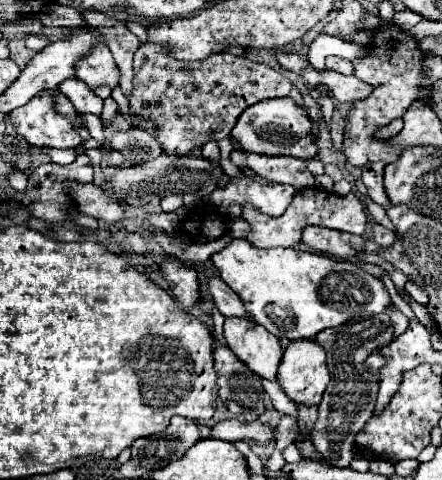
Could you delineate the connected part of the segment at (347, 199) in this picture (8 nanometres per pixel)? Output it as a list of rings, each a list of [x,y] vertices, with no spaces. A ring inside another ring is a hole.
[[[322,188],[298,190],[292,204],[280,218],[270,218],[264,212],[258,212],[258,208],[254,208],[254,206],[244,206],[242,220],[246,220],[250,226],[244,240],[248,240],[252,246],[258,246],[258,248],[272,248],[272,246],[292,248],[294,244],[300,242],[302,230],[306,226],[322,226],[322,228],[350,232],[350,234],[364,234],[364,230],[366,230],[366,216],[362,210],[362,202],[354,192],[350,192],[348,196],[338,196],[338,194],[326,192]]]

